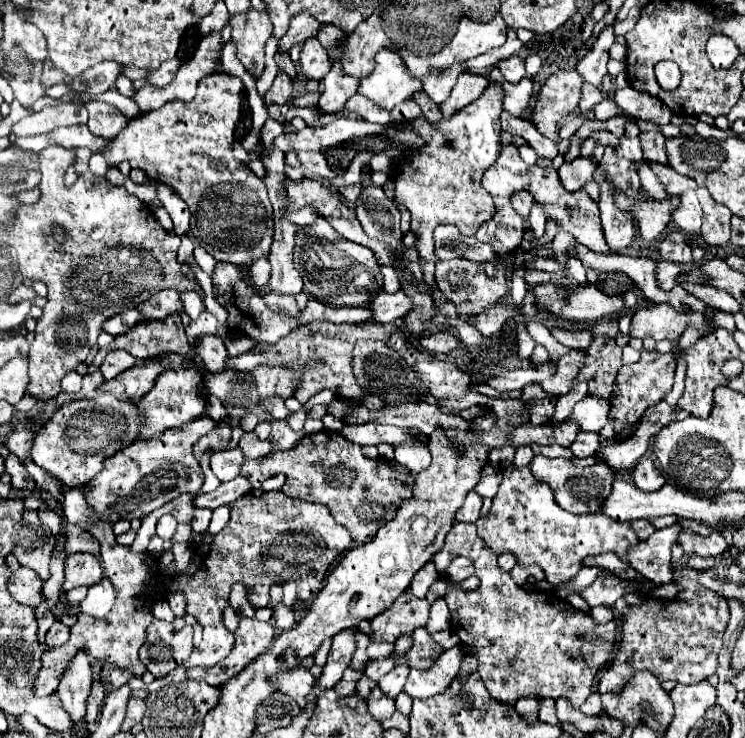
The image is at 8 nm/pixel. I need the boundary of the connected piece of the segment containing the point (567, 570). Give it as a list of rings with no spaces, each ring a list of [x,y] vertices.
[[[503,466],[501,474],[503,482],[493,498],[493,506],[489,514],[477,522],[479,538],[495,554],[511,552],[519,566],[539,564],[547,576],[547,582],[553,586],[569,584],[571,578],[575,578],[575,574],[583,568],[585,558],[609,550],[617,554],[617,546],[635,546],[639,542],[629,522],[615,522],[607,518],[607,514],[595,514],[595,518],[589,518],[561,510],[553,500],[549,486],[545,482],[537,482],[529,466]]]

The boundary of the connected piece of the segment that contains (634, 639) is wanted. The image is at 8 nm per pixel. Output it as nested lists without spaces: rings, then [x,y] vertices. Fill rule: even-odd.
[[[683,580],[653,588],[641,606],[631,606],[623,620],[623,640],[611,668],[599,680],[599,694],[619,694],[621,686],[639,670],[651,670],[659,680],[697,684],[717,670],[723,630],[729,622],[727,600],[697,582]]]

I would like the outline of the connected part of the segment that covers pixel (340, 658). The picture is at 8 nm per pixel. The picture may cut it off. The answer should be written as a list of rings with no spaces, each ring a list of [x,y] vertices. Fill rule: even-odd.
[[[347,628],[347,630],[333,636],[333,646],[327,656],[327,664],[323,666],[323,672],[321,672],[319,682],[315,686],[317,698],[323,694],[323,690],[329,690],[339,682],[339,678],[343,676],[343,670],[349,666],[353,652],[355,652],[353,628]]]

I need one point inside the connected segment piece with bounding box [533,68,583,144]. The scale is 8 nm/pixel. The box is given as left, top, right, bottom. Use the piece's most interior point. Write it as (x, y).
(560, 95)

